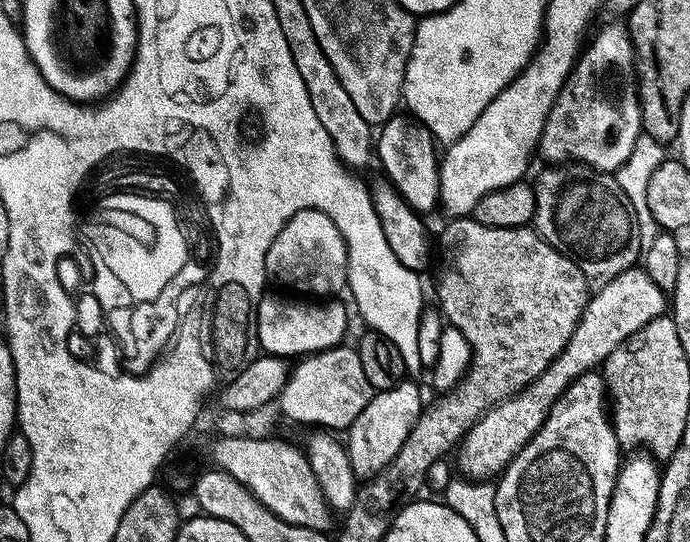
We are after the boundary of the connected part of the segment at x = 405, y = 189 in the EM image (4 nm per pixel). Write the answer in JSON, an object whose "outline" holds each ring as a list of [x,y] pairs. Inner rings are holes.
{"outline":[[[397,114],[379,127],[374,152],[381,164],[383,175],[395,187],[410,208],[419,214],[427,214],[436,208],[440,195],[440,172],[436,140],[432,132],[419,121]]]}

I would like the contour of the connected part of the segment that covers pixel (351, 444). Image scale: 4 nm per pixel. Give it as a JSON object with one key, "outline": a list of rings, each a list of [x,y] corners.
{"outline":[[[401,382],[385,392],[376,392],[372,400],[354,418],[354,422],[346,430],[346,447],[350,466],[354,466],[354,474],[357,478],[371,478],[379,475],[380,471],[391,462],[394,454],[402,450],[402,442],[406,442],[406,434],[414,426],[414,422],[421,414],[420,388],[416,384]]]}

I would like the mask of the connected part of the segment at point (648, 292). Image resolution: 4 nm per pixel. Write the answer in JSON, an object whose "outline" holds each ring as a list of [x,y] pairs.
{"outline":[[[643,267],[628,268],[618,278],[606,282],[588,297],[582,318],[562,354],[534,382],[530,382],[515,396],[494,406],[476,425],[465,434],[458,445],[460,468],[472,481],[491,481],[499,477],[513,458],[519,454],[538,434],[546,422],[548,411],[562,393],[579,376],[599,369],[608,355],[630,334],[642,330],[646,322],[665,315],[666,294],[646,274]]]}

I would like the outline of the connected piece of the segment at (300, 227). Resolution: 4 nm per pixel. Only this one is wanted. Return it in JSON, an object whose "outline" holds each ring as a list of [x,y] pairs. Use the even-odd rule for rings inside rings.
{"outline":[[[307,208],[282,226],[278,238],[264,250],[264,271],[267,279],[284,288],[293,288],[293,293],[308,298],[328,298],[339,288],[345,287],[348,278],[348,255],[346,242],[334,226],[332,219],[322,210]],[[300,292],[305,292],[300,293]],[[308,295],[308,296],[307,296]]]}

